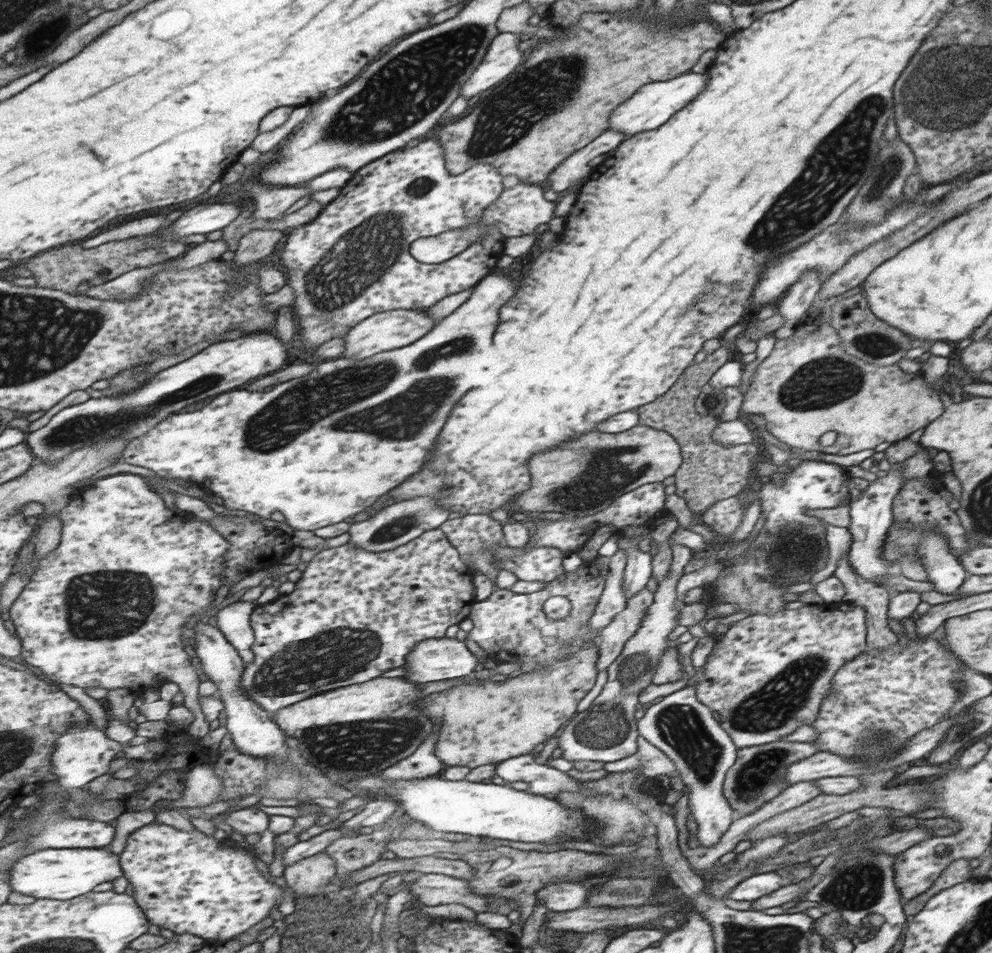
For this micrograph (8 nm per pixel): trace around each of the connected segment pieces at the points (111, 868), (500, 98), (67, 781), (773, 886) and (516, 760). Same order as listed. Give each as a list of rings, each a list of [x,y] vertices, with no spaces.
[[[110,847],[105,848],[48,848],[22,857],[12,869],[14,892],[38,899],[72,901],[82,894],[92,892],[104,882],[113,882],[126,877],[121,854],[114,855]]]
[[[586,12],[577,24],[566,26],[562,28],[555,27],[555,31],[563,34],[562,39],[542,39],[538,45],[528,51],[529,55],[526,62],[523,63],[517,70],[514,70],[512,74],[506,79],[506,82],[502,81],[502,84],[494,86],[494,90],[490,92],[490,96],[482,98],[482,102],[474,108],[472,114],[468,114],[466,118],[461,118],[458,122],[452,122],[445,125],[440,130],[437,136],[440,139],[441,146],[445,151],[445,162],[448,164],[448,170],[453,174],[462,174],[466,170],[470,169],[477,162],[480,164],[489,164],[490,166],[497,167],[499,173],[502,176],[517,176],[521,182],[527,182],[528,184],[543,184],[547,179],[547,176],[565,159],[568,158],[573,152],[584,148],[589,142],[592,142],[595,138],[598,138],[609,125],[609,116],[618,105],[624,104],[628,101],[634,93],[644,85],[649,85],[652,82],[658,82],[670,78],[676,78],[681,74],[684,74],[691,70],[691,68],[698,62],[698,59],[704,52],[712,49],[720,48],[721,44],[726,40],[726,33],[718,30],[716,26],[712,25],[710,20],[692,20],[688,22],[682,28],[678,28],[678,25],[654,24],[654,26],[642,26],[638,28],[636,24],[636,16],[630,14],[630,16],[624,16],[624,38],[622,38],[622,16],[620,14],[610,14],[609,12],[602,13],[588,13]]]
[[[92,723],[89,726],[73,724],[57,743],[59,747],[54,753],[53,765],[59,776],[56,781],[62,788],[88,786],[92,780],[110,773],[113,762],[123,754],[125,747],[125,744],[110,738],[106,730],[99,730]]]
[[[774,871],[756,874],[738,884],[728,898],[736,901],[754,901],[782,887],[782,876]]]
[[[533,755],[515,756],[499,762],[497,775],[507,784],[511,782],[527,782],[528,792],[555,796],[566,791],[583,791],[583,783],[570,777],[565,772],[548,765],[538,764]]]

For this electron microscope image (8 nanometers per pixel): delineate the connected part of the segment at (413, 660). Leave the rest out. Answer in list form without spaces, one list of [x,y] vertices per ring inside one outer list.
[[[454,635],[450,638],[432,638],[420,642],[405,658],[404,678],[410,682],[424,684],[468,677],[479,663],[486,662],[486,658],[485,655],[485,660],[478,660],[465,643]]]

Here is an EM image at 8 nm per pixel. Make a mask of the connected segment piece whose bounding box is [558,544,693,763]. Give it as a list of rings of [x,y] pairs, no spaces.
[[[672,544],[673,561],[669,568],[670,575],[659,582],[655,601],[647,608],[639,628],[624,644],[619,657],[611,663],[608,670],[607,683],[592,705],[577,714],[569,725],[559,734],[559,748],[564,750],[561,757],[569,761],[602,761],[614,762],[636,754],[639,732],[637,719],[639,712],[636,704],[639,694],[653,683],[656,664],[669,649],[668,636],[678,626],[678,598],[676,584],[683,573],[689,569],[688,561],[693,557],[691,548],[682,544]]]

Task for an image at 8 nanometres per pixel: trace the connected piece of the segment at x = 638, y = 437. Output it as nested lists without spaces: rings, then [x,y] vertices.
[[[642,425],[617,434],[596,431],[568,439],[560,449],[536,454],[528,462],[532,484],[514,504],[526,512],[562,512],[578,518],[596,514],[623,494],[674,475],[683,462],[676,441],[668,431]]]

